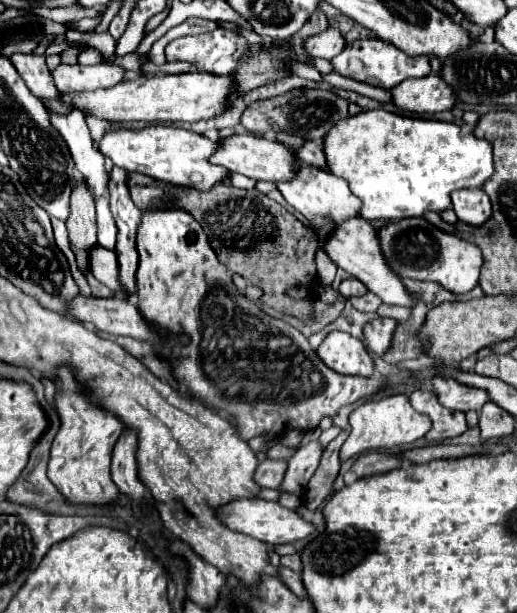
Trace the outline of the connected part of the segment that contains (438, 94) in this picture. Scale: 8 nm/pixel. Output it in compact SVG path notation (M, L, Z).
M435 73L421 79L405 79L391 89L393 103L411 113L437 113L453 109L459 101L455 91Z

